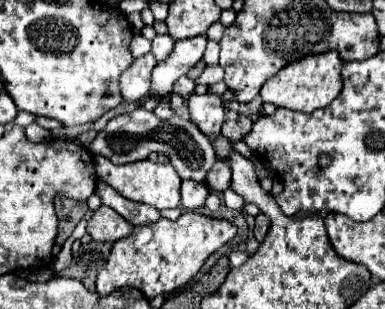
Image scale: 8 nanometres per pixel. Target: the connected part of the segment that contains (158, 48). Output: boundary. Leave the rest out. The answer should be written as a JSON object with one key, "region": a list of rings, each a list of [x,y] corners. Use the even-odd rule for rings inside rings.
{"region":[[[156,34],[156,38],[152,40],[152,54],[156,60],[164,60],[170,56],[174,46],[174,40],[168,34]]]}

